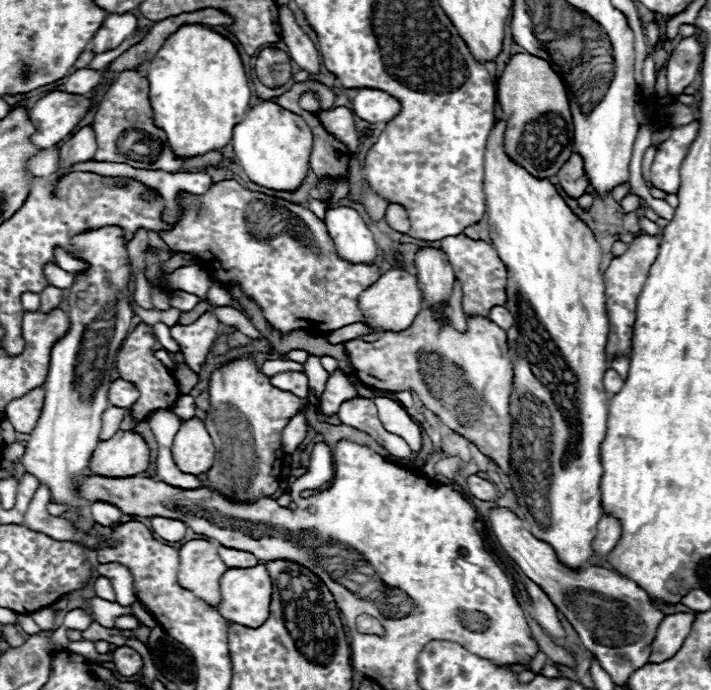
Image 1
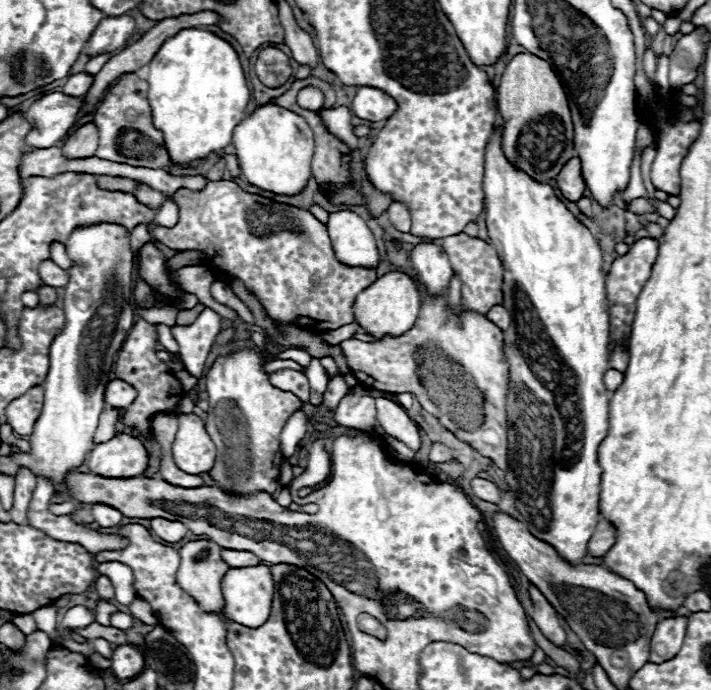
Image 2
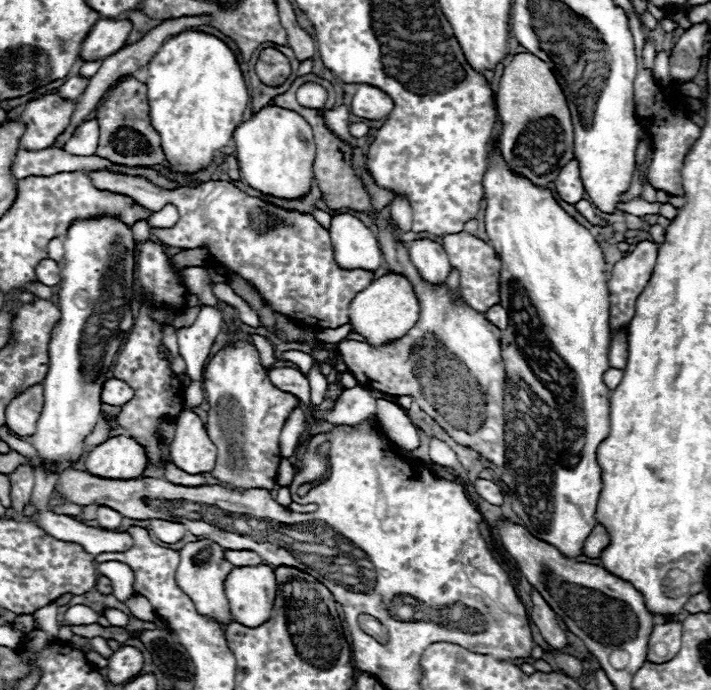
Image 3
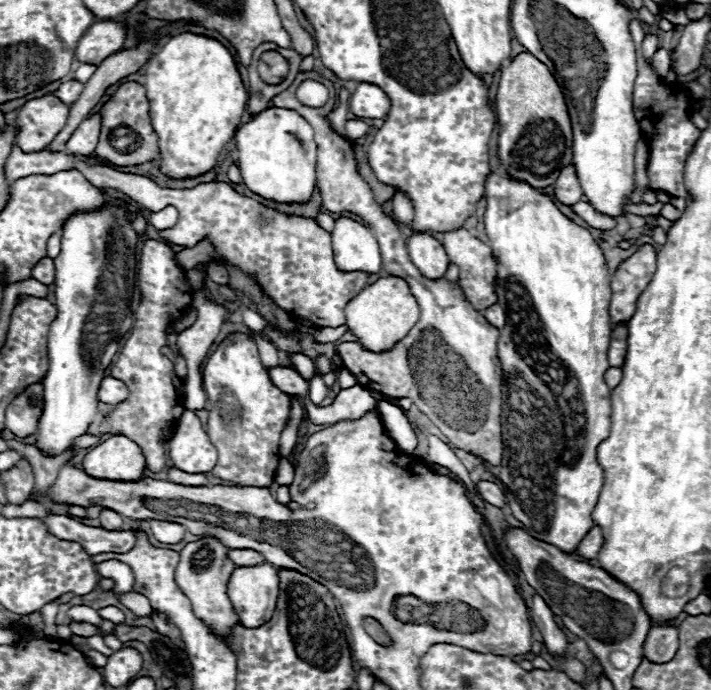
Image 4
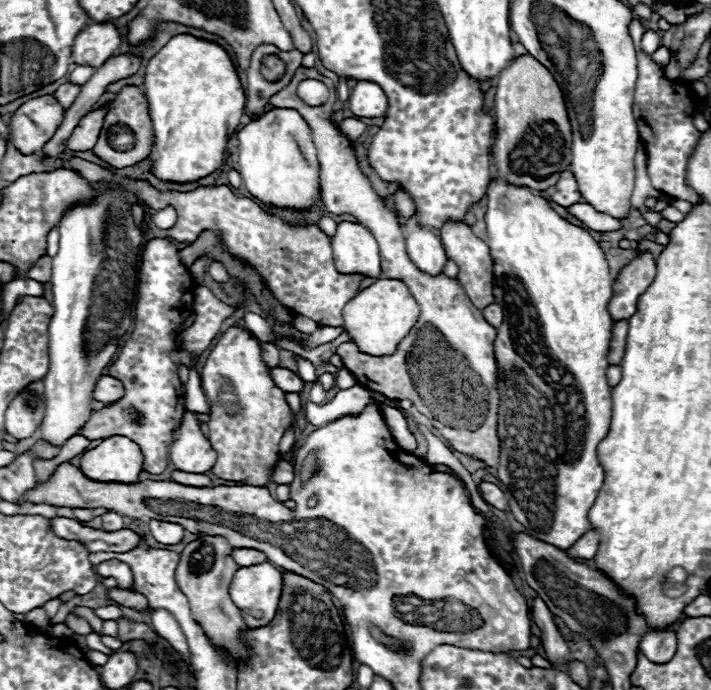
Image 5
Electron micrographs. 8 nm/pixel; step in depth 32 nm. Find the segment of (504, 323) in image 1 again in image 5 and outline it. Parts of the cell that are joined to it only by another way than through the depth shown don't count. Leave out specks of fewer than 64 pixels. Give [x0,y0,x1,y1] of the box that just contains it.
[482,304,502,328]

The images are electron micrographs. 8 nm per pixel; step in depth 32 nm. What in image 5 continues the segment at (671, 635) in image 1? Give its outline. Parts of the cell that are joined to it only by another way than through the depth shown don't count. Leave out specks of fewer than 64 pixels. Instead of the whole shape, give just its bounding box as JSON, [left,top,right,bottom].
[640,630,676,664]

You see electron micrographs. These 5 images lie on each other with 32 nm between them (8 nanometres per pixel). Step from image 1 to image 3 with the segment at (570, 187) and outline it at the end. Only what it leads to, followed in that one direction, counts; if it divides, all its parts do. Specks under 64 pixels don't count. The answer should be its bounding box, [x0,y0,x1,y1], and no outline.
[556,160,584,204]

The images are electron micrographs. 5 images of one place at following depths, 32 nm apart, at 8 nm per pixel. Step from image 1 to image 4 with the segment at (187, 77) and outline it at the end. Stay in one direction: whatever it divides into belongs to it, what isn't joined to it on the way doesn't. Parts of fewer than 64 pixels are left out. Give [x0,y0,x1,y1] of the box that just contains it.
[146,32,248,180]

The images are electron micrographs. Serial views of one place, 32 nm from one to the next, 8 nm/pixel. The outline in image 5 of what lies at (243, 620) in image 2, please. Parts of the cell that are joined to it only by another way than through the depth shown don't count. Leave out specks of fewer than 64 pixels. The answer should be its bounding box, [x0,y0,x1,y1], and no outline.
[230,562,284,628]

